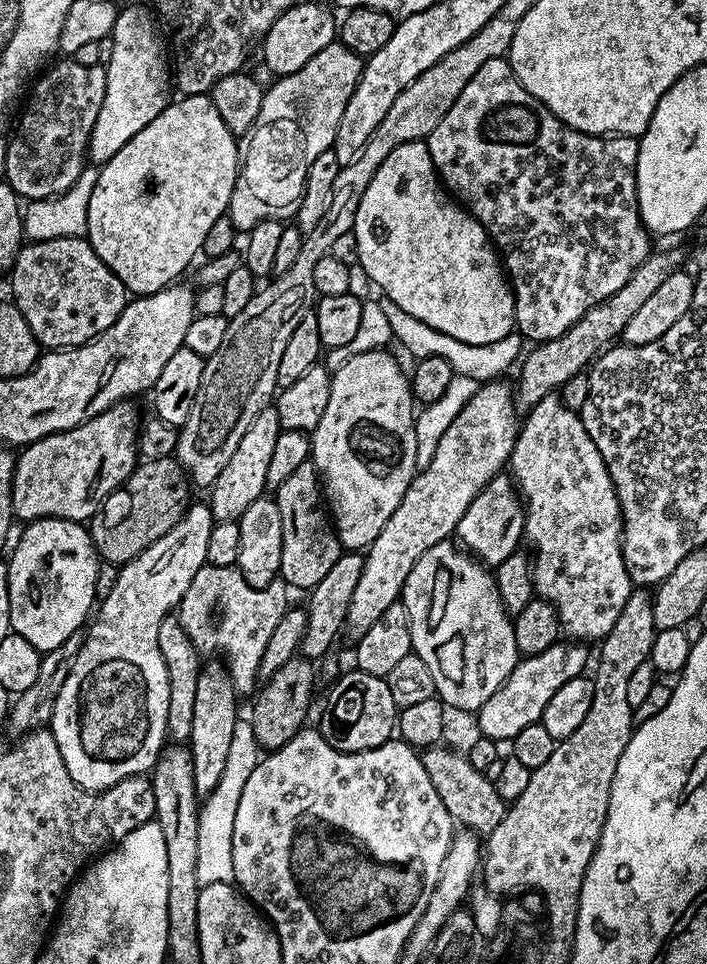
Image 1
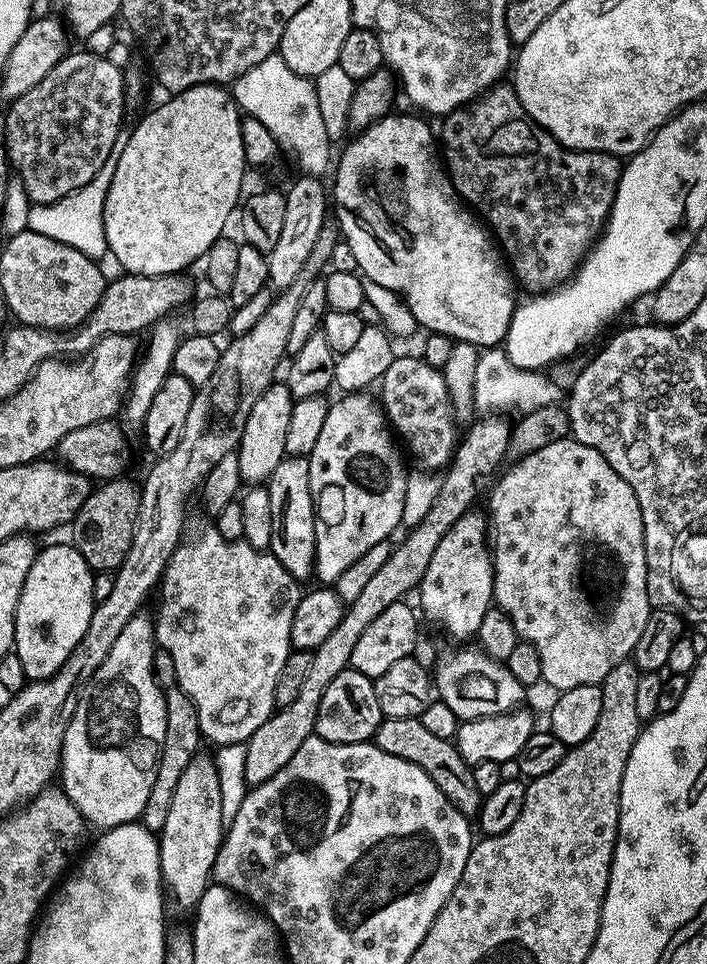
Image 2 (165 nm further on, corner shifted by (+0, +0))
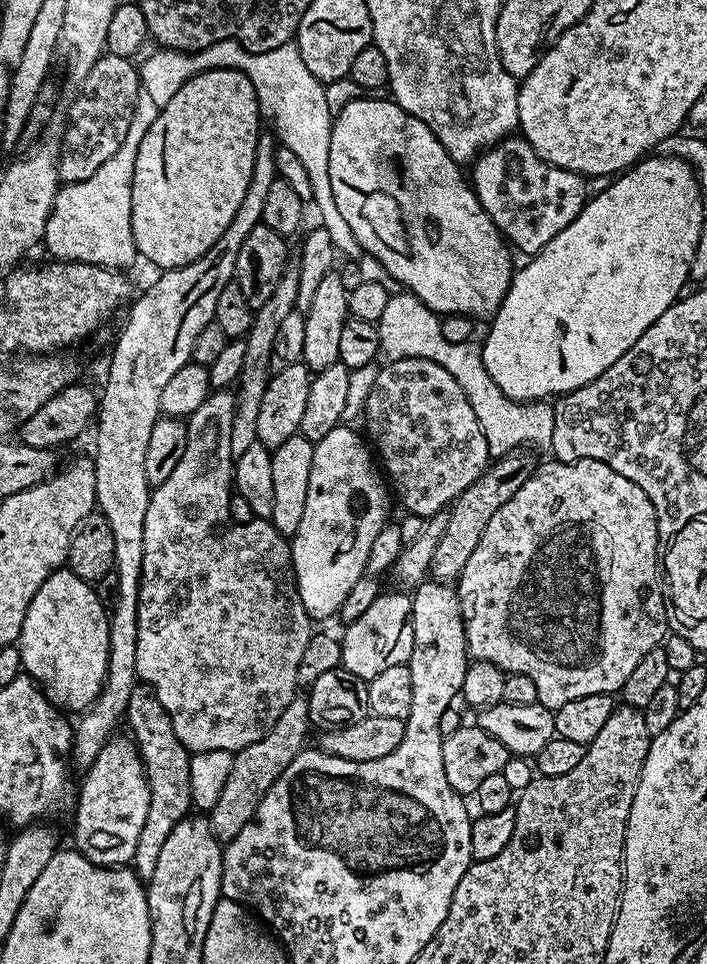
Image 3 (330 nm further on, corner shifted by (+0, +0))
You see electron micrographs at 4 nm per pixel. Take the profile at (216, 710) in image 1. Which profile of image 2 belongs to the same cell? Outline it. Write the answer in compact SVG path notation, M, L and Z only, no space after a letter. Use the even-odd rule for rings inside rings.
M196 755L178 778L178 790L174 790L174 798L170 802L170 814L166 814L166 826L158 834L160 842L160 875L167 891L188 910L195 909L196 903L208 889L210 877L216 866L216 855L224 840L226 825L222 822L222 790L218 782L216 761L211 755Z

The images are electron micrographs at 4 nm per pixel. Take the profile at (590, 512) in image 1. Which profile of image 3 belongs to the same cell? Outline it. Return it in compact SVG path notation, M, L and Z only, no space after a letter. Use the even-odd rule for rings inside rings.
M555 458L541 463L526 482L522 482L518 494L506 502L490 518L470 562L462 570L458 581L460 609L464 615L464 633L468 643L468 654L473 661L485 660L498 666L505 674L526 674L534 686L538 686L538 702L544 708L557 709L574 702L574 698L586 698L586 694L616 694L623 689L626 678L634 666L650 654L650 650L661 647L669 635L670 608L666 603L666 592L658 575L658 549L661 547L660 531L656 525L656 511L642 486L630 482L618 470L610 470L606 462L597 460L575 460L562 462Z

